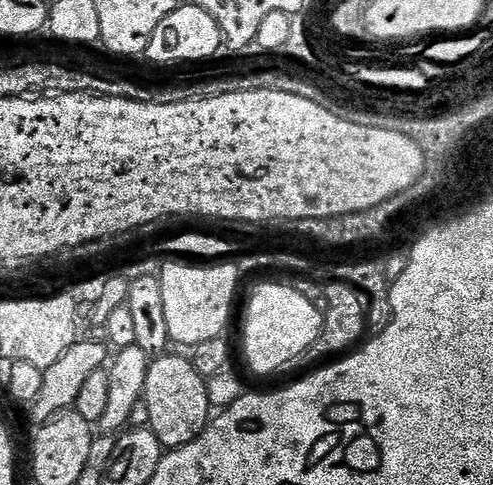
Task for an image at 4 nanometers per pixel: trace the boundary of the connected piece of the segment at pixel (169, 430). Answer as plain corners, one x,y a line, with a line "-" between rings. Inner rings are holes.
163,353
151,362
148,381
144,381
142,403
146,407
145,422
163,449
188,445
206,428
212,418
206,380
196,373
193,362
182,355

